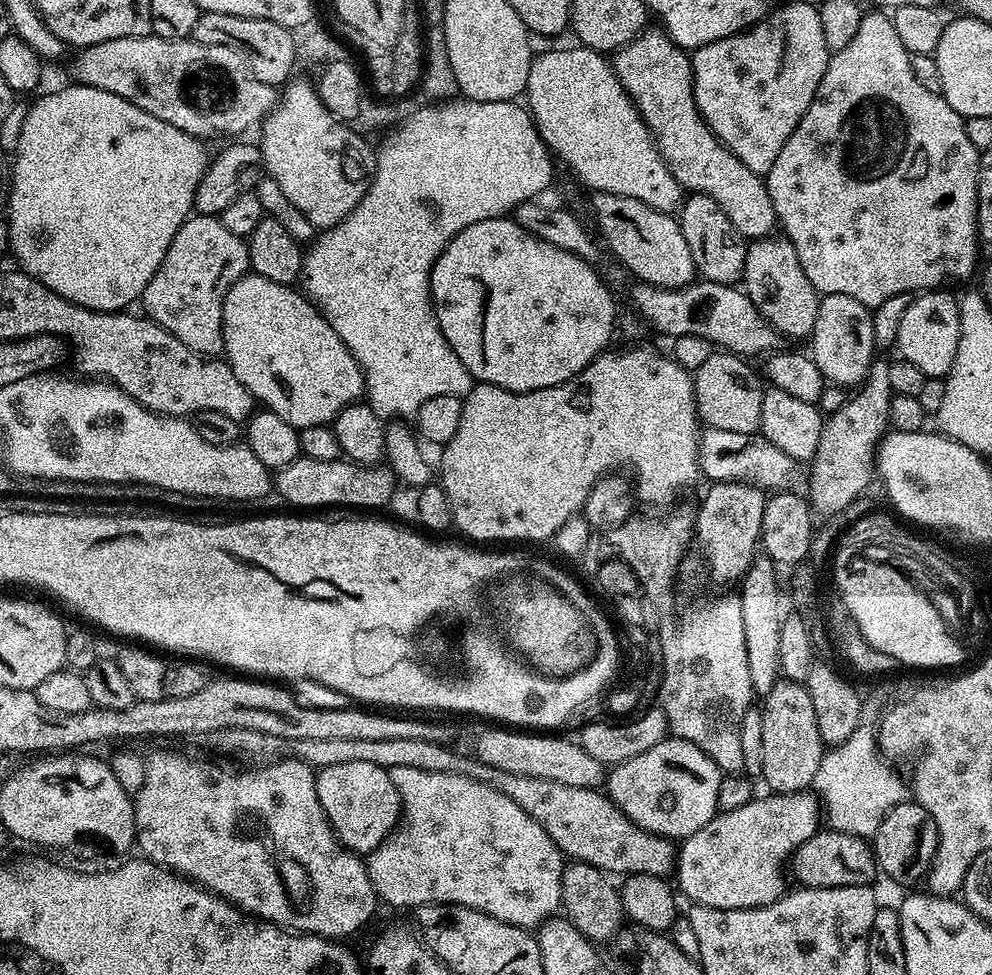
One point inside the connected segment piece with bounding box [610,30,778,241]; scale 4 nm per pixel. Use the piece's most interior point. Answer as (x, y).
(657, 74)

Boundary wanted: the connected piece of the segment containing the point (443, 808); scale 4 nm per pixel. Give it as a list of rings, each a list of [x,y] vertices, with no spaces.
[[[394,766],[388,769],[390,778],[394,782],[394,790],[400,795],[400,822],[395,830],[386,837],[372,852],[367,853],[366,863],[368,866],[368,877],[372,888],[376,891],[377,901],[393,904],[396,908],[409,908],[415,910],[421,904],[457,904],[478,910],[482,914],[490,914],[490,918],[498,918],[510,926],[518,926],[529,930],[539,929],[545,920],[553,919],[561,911],[562,876],[566,865],[566,857],[557,844],[518,806],[518,802],[491,784],[484,784],[482,781],[472,780],[470,777],[458,773],[431,773],[430,770],[418,770],[409,766]]]

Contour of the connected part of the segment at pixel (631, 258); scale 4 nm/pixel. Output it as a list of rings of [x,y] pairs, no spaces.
[[[592,192],[590,198],[599,239],[602,244],[604,239],[605,246],[636,275],[637,281],[659,288],[684,288],[697,279],[690,246],[675,215],[659,212],[646,206],[646,202],[638,202],[638,198],[626,198],[622,194]]]

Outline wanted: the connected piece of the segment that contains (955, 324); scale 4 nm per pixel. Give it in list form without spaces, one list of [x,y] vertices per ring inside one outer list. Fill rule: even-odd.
[[[929,290],[911,299],[898,326],[895,347],[903,359],[913,362],[925,377],[939,379],[952,369],[960,337],[960,308],[948,290]]]

